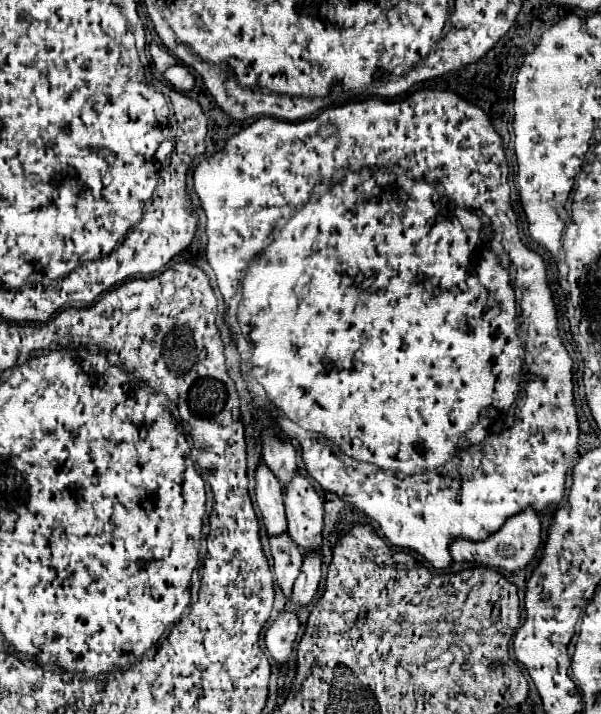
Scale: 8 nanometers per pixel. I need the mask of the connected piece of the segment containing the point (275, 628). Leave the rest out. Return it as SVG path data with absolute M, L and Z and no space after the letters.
M284 608L278 614L278 618L272 622L272 626L266 630L266 650L278 664L284 664L288 660L298 628L300 626L298 626L296 610Z

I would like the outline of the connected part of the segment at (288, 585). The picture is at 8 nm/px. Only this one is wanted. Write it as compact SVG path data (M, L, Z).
M282 534L282 538L270 538L272 558L274 558L274 576L280 584L282 592L286 596L292 594L292 584L298 578L300 564L302 564L302 552L298 546L294 546L294 540L288 534Z

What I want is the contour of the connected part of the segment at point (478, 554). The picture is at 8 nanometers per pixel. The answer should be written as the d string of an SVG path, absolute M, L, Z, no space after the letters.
M522 510L522 514L508 518L502 530L494 532L486 542L466 542L466 538L458 538L458 542L450 544L450 554L454 562L472 562L482 566L496 566L504 570L524 568L536 554L540 546L540 518L534 510Z

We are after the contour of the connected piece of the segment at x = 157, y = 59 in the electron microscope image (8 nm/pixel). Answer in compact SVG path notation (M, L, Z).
M156 42L150 44L150 56L152 56L152 62L154 62L154 66L156 66L158 72L166 72L170 66L178 64L178 60L166 48L158 46Z

